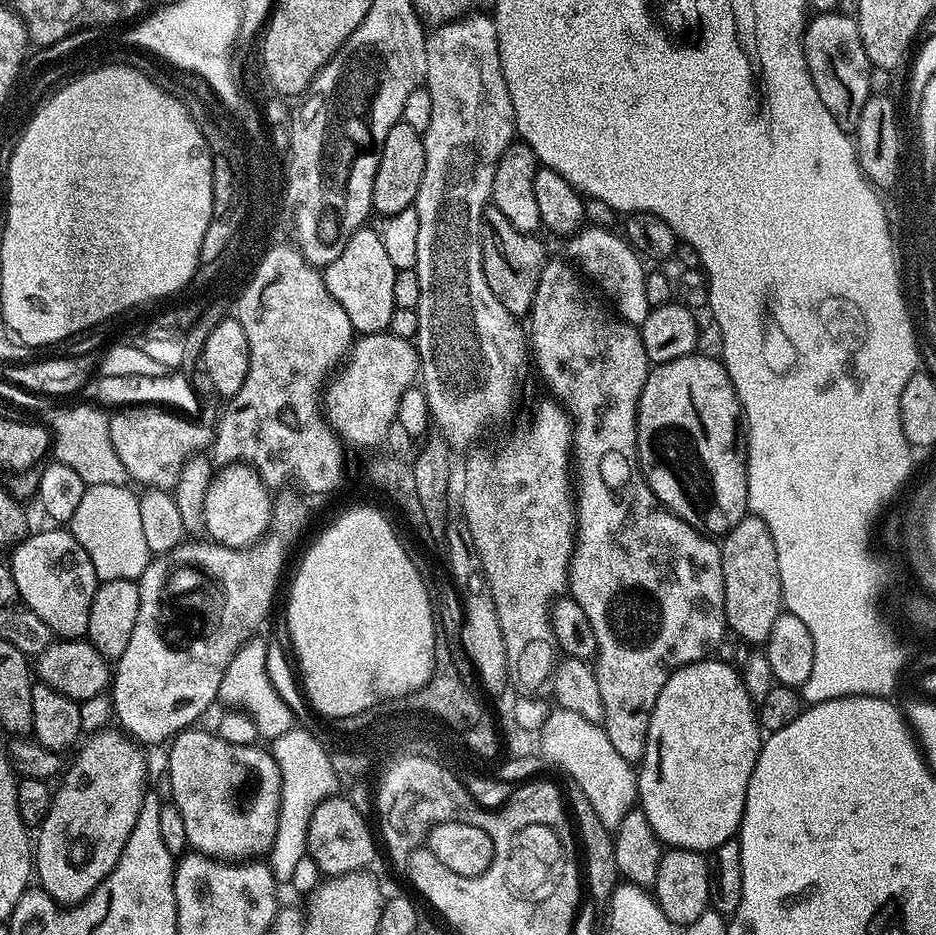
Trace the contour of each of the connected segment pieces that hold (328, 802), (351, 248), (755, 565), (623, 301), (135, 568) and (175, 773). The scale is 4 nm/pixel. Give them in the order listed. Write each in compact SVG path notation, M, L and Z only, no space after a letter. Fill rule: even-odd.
M335 794L321 802L308 826L307 855L314 858L321 873L328 878L367 869L376 856L376 844L363 814L342 795Z
M371 226L359 228L346 242L346 250L323 269L326 290L334 294L338 306L346 310L346 318L350 318L353 329L360 334L387 329L396 309L393 291L396 272L394 262L386 255L386 246L382 246L379 231Z
M751 514L743 516L727 530L724 540L719 541L724 579L724 622L737 641L760 646L767 641L784 602L774 538L767 526Z
M585 225L574 232L567 243L568 257L582 272L583 270L600 286L605 296L614 304L613 309L628 324L644 324L651 312L646 297L646 268L639 253L619 233L609 228Z
M94 484L85 487L82 502L78 502L78 510L74 510L74 518L70 522L70 531L73 537L84 541L84 528L90 530L90 550L100 569L96 572L97 581L105 580L135 580L138 581L146 570L150 553L148 548L140 548L142 534L130 536L130 500L128 502L98 502L98 496L114 496L125 486L106 486ZM100 552L100 554L98 554Z
M191 726L184 731L177 733L170 740L172 749L168 752L168 776L166 782L172 788L171 803L182 810L182 823L186 825L186 838L189 845L195 851L203 853L204 856L215 856L217 860L229 862L240 862L245 858L260 858L269 851L274 842L275 830L278 827L278 814L280 813L280 774L275 764L275 758L267 747L258 748L255 743L250 745L234 745L232 742L224 741L215 731L203 732L200 726Z

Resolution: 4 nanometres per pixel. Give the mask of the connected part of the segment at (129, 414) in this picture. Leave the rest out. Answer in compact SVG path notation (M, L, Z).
M124 406L113 412L116 413L108 416L110 442L114 442L114 450L118 458L122 458L122 466L126 466L129 477L145 484L148 490L175 489L184 465L212 443L211 427L183 420L180 417L183 415L160 406Z

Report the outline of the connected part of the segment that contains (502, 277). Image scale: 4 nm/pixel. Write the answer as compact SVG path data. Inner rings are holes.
M495 206L486 212L486 247L484 249L484 273L486 282L490 282L490 290L506 306L506 310L513 316L520 318L531 313L534 302L534 290L538 288L538 278L542 274L546 263L544 248L536 241L532 234L520 232L506 219L506 214Z

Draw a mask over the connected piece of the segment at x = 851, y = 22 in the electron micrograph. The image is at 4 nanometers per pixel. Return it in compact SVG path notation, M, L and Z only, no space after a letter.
M824 12L821 16L814 17L813 20L811 17L807 21L802 43L808 73L814 82L814 90L818 90L818 98L822 98L822 106L830 110L834 122L838 122L843 132L855 133L858 118L862 118L862 106L866 106L868 97L873 95L870 86L870 74L873 67L868 61L866 46L862 46L862 38L855 19L851 15L843 16L840 12Z

